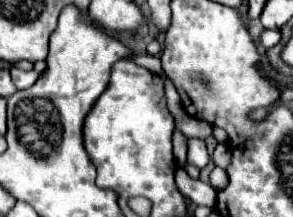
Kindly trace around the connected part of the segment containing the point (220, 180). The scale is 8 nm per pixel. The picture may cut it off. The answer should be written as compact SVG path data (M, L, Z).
M214 167L212 175L210 175L210 183L212 183L212 187L214 187L214 189L218 189L218 191L220 191L220 189L228 183L226 171L224 171L224 169L220 169L220 167Z

